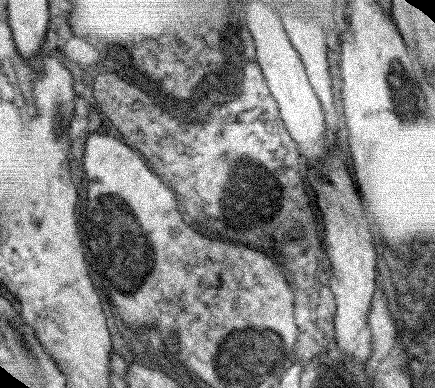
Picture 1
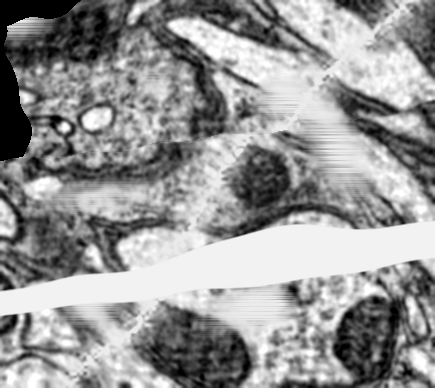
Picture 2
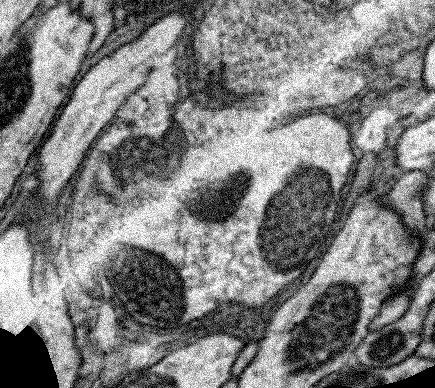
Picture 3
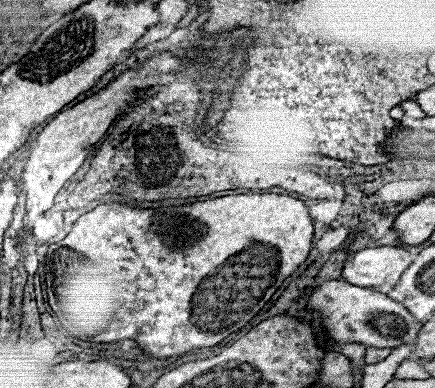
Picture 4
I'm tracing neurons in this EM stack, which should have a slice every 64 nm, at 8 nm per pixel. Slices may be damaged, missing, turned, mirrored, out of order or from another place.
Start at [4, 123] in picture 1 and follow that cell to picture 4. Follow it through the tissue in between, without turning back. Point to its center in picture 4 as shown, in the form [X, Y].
[379, 269]

